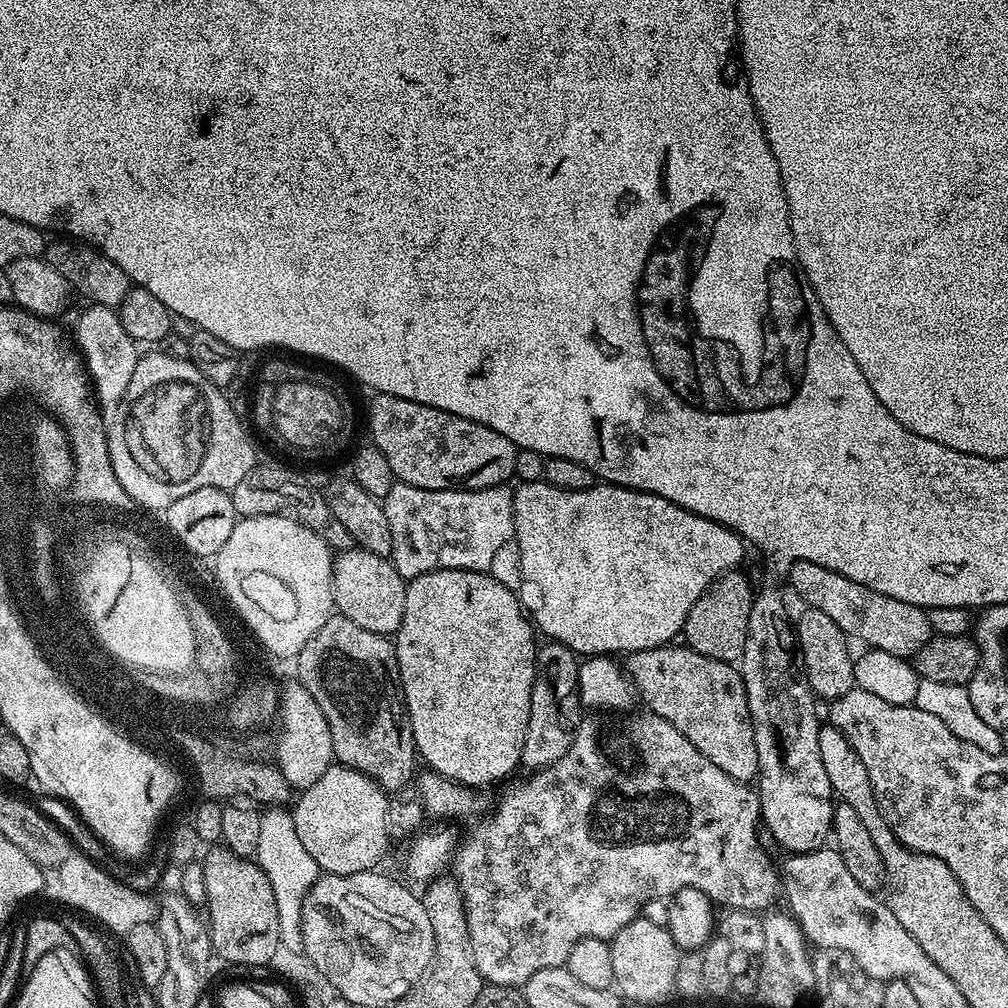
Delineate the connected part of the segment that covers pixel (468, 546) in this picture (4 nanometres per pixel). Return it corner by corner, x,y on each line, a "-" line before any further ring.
393,483
390,494
382,501
390,526
392,565
405,578
434,570
488,572
497,549
516,534
512,493
508,486
426,490

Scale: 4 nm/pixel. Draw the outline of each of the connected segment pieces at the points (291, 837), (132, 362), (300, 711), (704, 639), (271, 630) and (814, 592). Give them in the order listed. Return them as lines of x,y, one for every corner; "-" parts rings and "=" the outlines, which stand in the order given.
270,806
261,813
258,850
255,857
257,864
266,873
267,881
270,882
271,890
274,892
281,937
288,942
297,941
302,934
300,926
304,913
304,901
319,879
320,871
317,862
299,841
289,809
282,806
=
101,304
88,306
77,318
74,345
90,381
95,403
101,409
104,407
105,413
115,412
126,394
126,386
130,386
130,378
134,378
134,370
142,355
141,345
133,336
126,334
126,326
122,326
119,311
=
290,688
288,690
288,695
282,698
278,720
282,742
277,745
276,760
291,787
296,790
303,790
318,781
318,778
322,777
327,768
334,763
330,726
318,706
318,702
305,688
=
727,572
722,579
704,591
702,598
694,602
690,614
686,614
683,643
698,654
706,654
706,658
736,662
743,657
746,650
754,588
748,585
746,577
740,575
=
270,515
243,517
237,519
230,538
226,538
226,546
218,550
214,557
214,573
221,590
231,601
236,601
244,616
248,617
252,627
248,630
265,653
287,653
296,657
326,626
326,622
334,614
332,597
332,565
334,550
318,533
300,524
291,515
=
796,560
787,569
787,572
788,580
792,583
789,584
791,591
797,592
804,599
808,608
817,608
822,610
822,614
834,618
834,622
838,622
838,626
843,630
845,636
849,638
857,636
858,639
865,640
864,644
869,649
877,648
889,654
911,658
916,655
918,650
926,647
929,640
933,639
934,633
928,621
927,611
916,604
902,602
898,598
890,598
886,594
882,594
870,586
862,586
834,570
826,570
826,566
818,566
818,562

